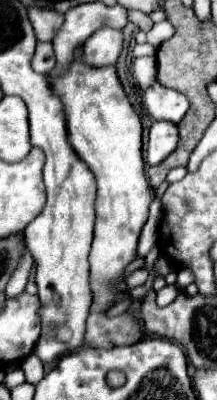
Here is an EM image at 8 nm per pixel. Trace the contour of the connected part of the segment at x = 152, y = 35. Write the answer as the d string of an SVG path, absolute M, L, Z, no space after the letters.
M165 20L153 25L150 32L147 33L147 41L148 43L154 44L154 46L158 47L162 42L171 38L174 33L174 27Z

